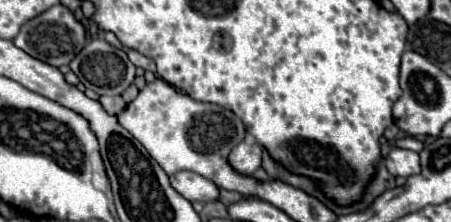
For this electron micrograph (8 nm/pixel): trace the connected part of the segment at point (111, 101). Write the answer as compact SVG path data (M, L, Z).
M102 96L100 104L104 106L104 110L108 110L108 114L114 114L114 116L120 114L126 106L126 102L120 96Z

